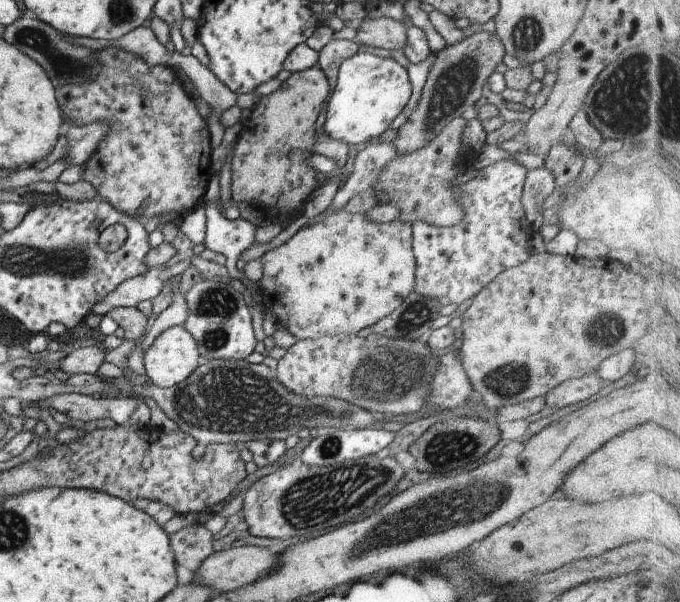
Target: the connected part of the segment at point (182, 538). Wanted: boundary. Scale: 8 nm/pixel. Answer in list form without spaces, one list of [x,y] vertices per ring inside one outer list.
[[[195,522],[168,536],[176,566],[194,571],[213,551],[207,528]]]

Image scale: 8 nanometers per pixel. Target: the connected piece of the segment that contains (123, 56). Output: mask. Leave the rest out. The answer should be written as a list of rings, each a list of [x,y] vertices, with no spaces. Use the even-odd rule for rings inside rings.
[[[105,47],[94,50],[94,53],[96,54],[99,66],[101,66],[101,68],[104,66],[105,74],[101,72],[97,79],[89,79],[88,82],[83,82],[81,85],[77,85],[76,83],[73,85],[61,85],[54,89],[57,104],[59,105],[61,114],[66,118],[67,124],[84,125],[98,120],[107,121],[109,125],[109,130],[106,131],[105,136],[98,142],[96,149],[85,162],[83,162],[85,164],[85,171],[81,179],[87,180],[96,190],[97,194],[105,199],[117,212],[123,213],[124,215],[129,216],[133,214],[133,212],[147,200],[147,207],[143,212],[143,216],[148,219],[152,217],[164,217],[165,215],[176,215],[177,217],[184,218],[187,214],[191,213],[190,211],[193,211],[200,202],[203,202],[206,186],[211,179],[209,154],[211,154],[212,149],[209,146],[209,137],[205,121],[199,117],[199,114],[195,111],[193,100],[185,93],[179,77],[175,76],[169,67],[161,65],[147,66],[139,57],[114,48]]]

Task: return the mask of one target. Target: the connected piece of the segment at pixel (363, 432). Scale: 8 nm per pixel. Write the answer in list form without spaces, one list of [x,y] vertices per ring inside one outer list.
[[[325,427],[323,431],[319,431],[314,440],[311,440],[303,451],[300,452],[300,459],[304,465],[315,465],[318,467],[326,467],[327,465],[340,464],[343,461],[352,459],[360,459],[377,454],[379,450],[383,450],[385,446],[395,439],[395,434],[387,432],[385,429],[360,428],[351,427],[337,428]]]

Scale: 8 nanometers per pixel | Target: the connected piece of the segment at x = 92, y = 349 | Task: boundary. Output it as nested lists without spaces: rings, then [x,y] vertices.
[[[84,343],[68,353],[63,360],[58,362],[59,370],[68,375],[78,375],[79,373],[94,375],[107,352],[94,344],[90,346]]]

